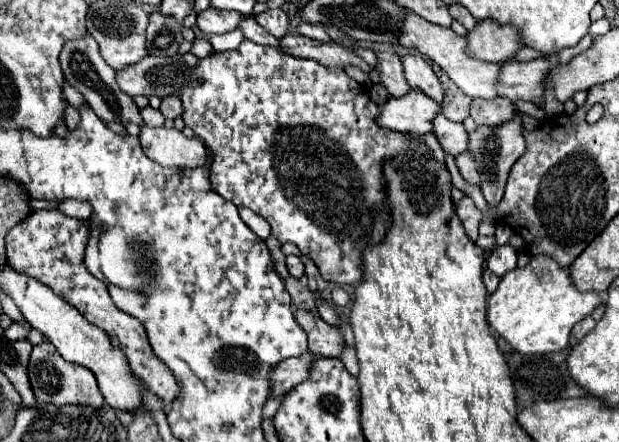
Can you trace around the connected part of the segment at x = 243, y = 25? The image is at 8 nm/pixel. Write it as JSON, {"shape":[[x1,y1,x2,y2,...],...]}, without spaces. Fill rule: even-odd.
{"shape":[[253,16,243,18,243,20,239,22,239,28,241,28,241,32,245,34,245,38,251,40,251,42,265,44,265,46,279,46,279,40,277,40,275,36,267,34,267,32,257,24,257,20,255,20]]}

